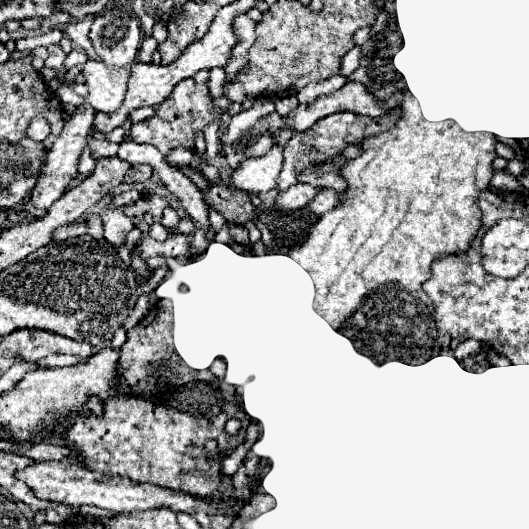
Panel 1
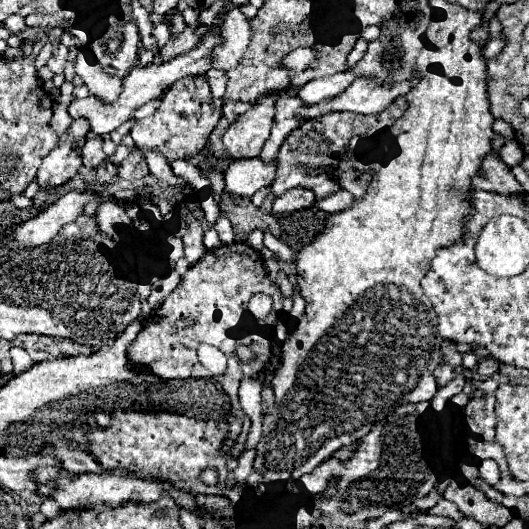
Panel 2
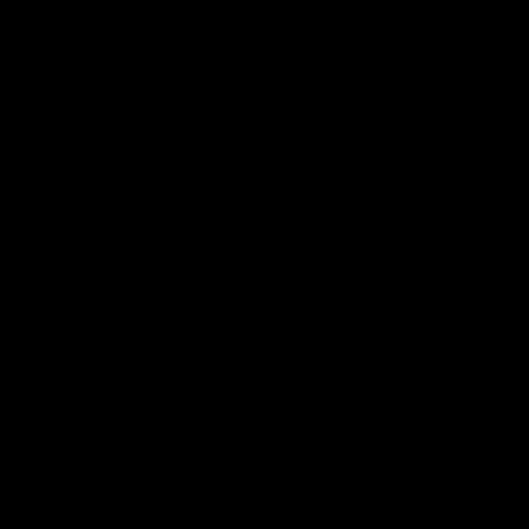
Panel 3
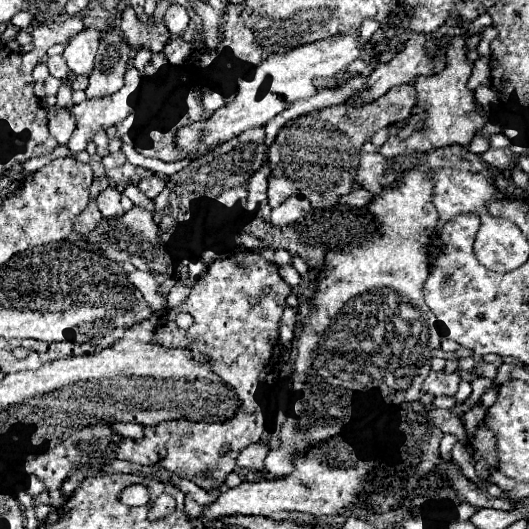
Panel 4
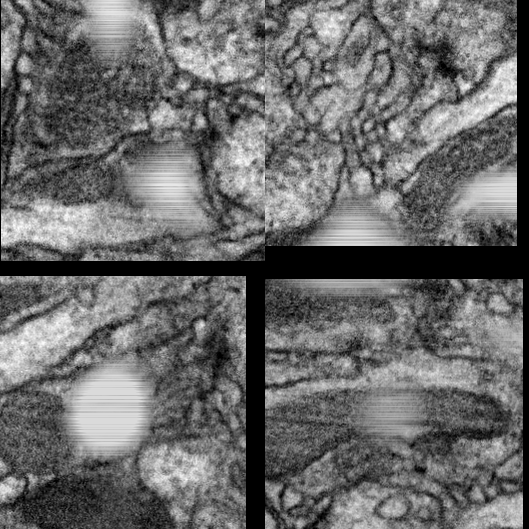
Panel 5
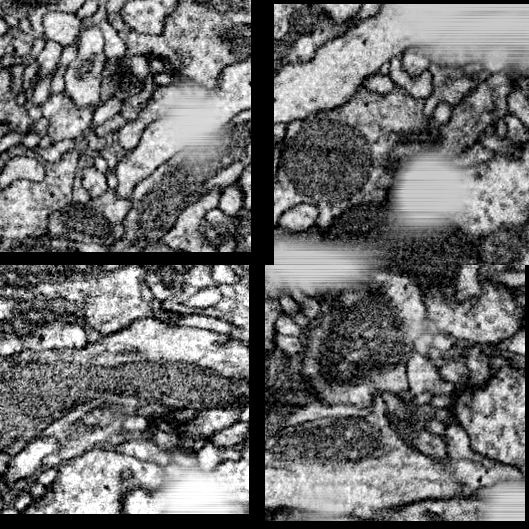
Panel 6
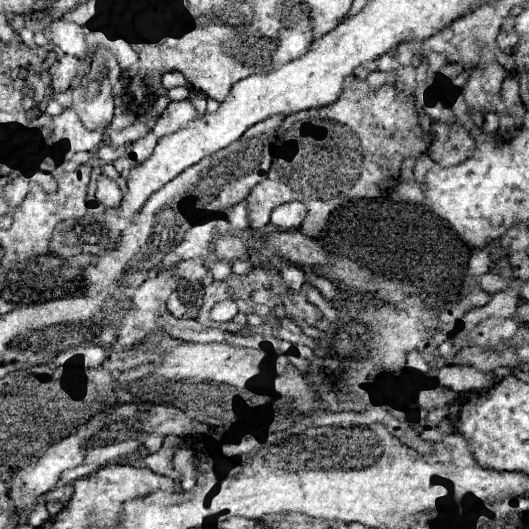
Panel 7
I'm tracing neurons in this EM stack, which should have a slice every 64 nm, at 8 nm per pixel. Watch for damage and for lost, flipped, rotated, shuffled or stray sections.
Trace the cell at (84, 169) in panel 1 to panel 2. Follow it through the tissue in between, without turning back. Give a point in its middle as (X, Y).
(93, 157)

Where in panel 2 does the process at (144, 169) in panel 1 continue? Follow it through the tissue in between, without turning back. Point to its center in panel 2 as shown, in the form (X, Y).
(135, 169)

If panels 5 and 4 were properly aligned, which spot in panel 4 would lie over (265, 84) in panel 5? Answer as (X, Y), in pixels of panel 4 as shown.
(12, 103)

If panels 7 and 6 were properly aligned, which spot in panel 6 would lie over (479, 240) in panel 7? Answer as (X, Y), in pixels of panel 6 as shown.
(488, 243)

